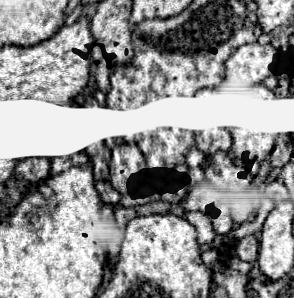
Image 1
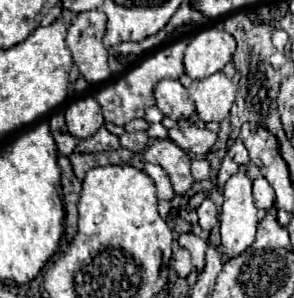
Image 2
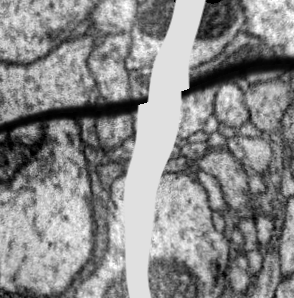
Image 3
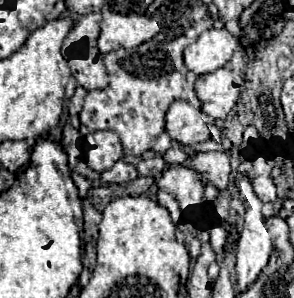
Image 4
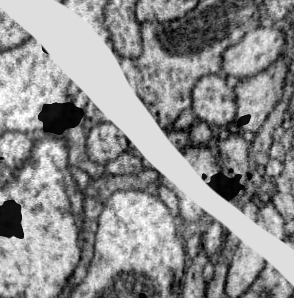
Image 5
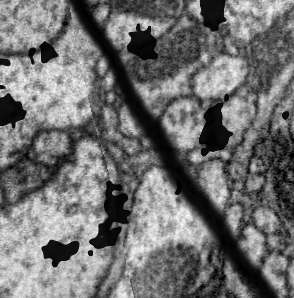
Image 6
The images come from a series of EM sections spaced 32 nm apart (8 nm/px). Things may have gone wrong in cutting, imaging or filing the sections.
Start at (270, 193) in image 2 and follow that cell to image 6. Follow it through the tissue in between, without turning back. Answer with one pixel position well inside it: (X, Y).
(267, 220)

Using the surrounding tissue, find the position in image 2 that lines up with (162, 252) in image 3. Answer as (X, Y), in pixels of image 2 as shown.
(109, 241)

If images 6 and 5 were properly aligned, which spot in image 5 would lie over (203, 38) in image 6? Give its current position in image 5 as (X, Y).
(233, 14)

